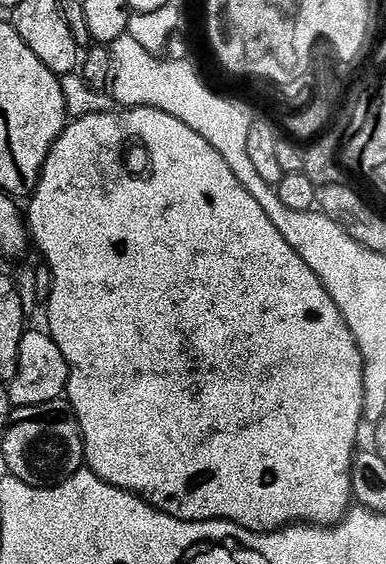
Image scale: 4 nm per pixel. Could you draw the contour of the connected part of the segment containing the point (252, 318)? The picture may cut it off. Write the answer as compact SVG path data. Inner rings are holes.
M130 106L128 108L111 108L105 114L95 116L83 116L74 118L66 125L59 140L51 148L51 152L45 161L45 167L41 173L39 184L35 188L32 198L27 202L27 225L32 245L41 249L44 265L49 266L51 276L54 277L54 287L51 288L50 300L47 303L49 310L49 326L47 332L59 344L59 352L67 360L69 369L69 389L67 401L69 407L75 412L79 420L79 428L83 432L85 441L85 466L92 470L95 476L99 476L107 484L111 484L120 490L126 490L139 495L145 502L149 502L156 510L163 511L167 516L175 516L180 522L206 522L207 520L221 520L234 522L243 528L247 528L256 534L271 534L274 530L284 530L290 524L308 524L311 526L336 526L351 509L354 501L353 489L351 488L351 476L353 475L353 460L359 449L357 437L361 434L365 409L363 408L363 372L365 361L359 352L359 344L355 336L351 336L351 328L347 328L347 320L339 312L335 300L323 288L319 276L303 264L303 260L279 236L279 228L267 220L267 212L259 208L259 204L251 197L251 192L239 184L235 172L227 168L227 160L199 136L199 132L191 132L183 120L175 116L167 116L167 112L159 112L155 108L146 106Z

